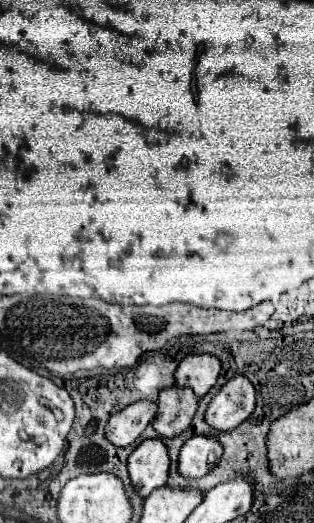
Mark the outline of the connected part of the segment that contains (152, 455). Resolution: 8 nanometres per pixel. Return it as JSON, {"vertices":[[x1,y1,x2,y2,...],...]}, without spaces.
{"vertices":[[145,439,129,455,129,475,139,495,147,497,153,489,163,487,167,483,169,465,167,445,161,439]]}

